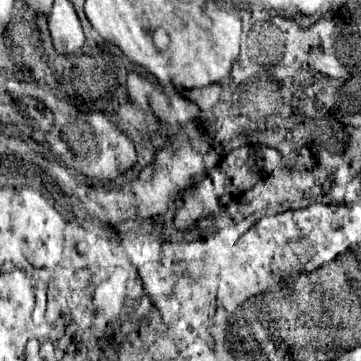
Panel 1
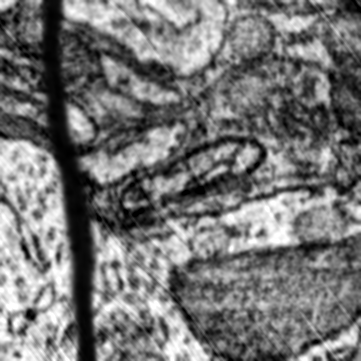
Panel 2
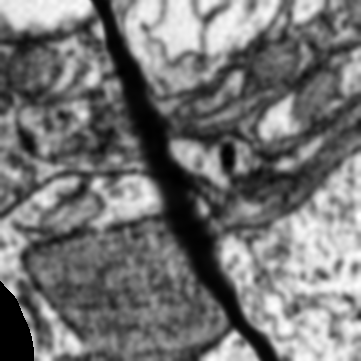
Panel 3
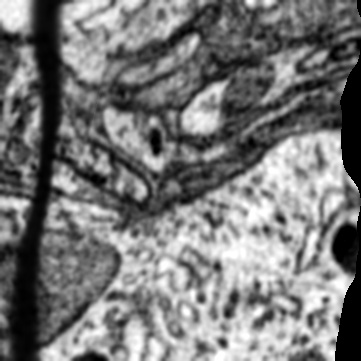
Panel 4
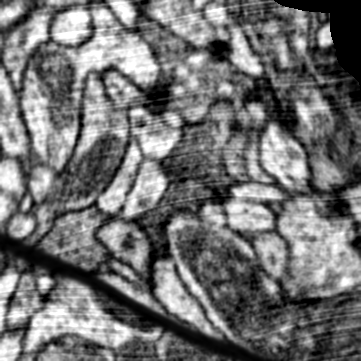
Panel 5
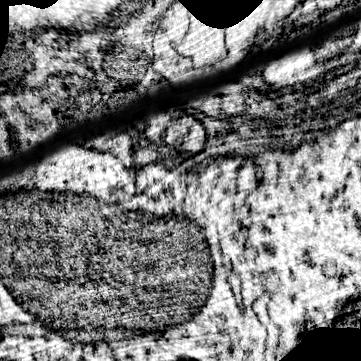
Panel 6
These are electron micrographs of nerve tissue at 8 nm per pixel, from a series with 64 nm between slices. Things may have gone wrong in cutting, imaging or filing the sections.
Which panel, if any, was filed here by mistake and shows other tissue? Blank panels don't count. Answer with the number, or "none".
5

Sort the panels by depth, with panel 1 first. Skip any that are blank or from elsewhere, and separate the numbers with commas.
1, 2, 4, 3, 6

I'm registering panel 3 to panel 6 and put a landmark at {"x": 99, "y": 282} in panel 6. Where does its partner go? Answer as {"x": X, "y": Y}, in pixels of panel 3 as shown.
{"x": 156, "y": 311}

